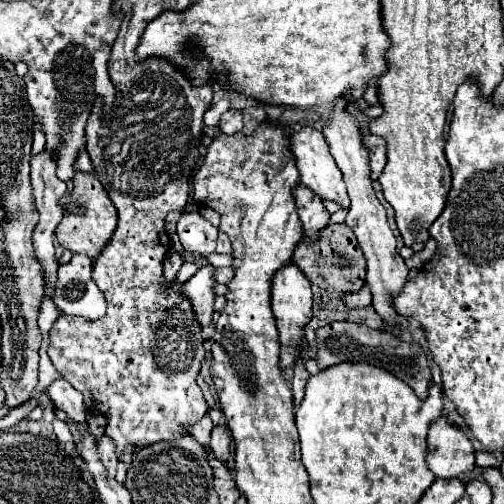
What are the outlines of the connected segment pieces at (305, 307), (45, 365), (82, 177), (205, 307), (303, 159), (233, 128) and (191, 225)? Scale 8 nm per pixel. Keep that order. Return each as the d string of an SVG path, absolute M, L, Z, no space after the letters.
M291 261L287 265L283 265L273 281L271 281L271 307L273 307L273 315L277 319L277 329L279 329L279 339L281 339L281 367L289 369L295 361L295 355L301 353L301 345L303 345L303 327L311 321L313 317L313 291L311 291L311 281L305 277L305 273L301 273L301 269L297 269L297 265Z
M45 337L43 343L41 343L41 351L39 351L39 355L41 355L41 363L39 363L39 382L33 391L33 397L39 397L39 393L41 393L43 389L47 389L49 383L55 381L55 377L59 377L57 369L53 367L53 363L51 363L51 359L49 359L49 355L47 355L47 347L49 347L49 337Z
M75 171L75 177L71 181L71 197L77 201L75 205L79 205L79 207L75 207L75 211L71 211L71 213L65 213L65 217L57 225L57 231L55 231L57 241L65 249L71 249L73 253L83 253L83 255L95 259L97 253L101 253L101 249L113 235L113 229L117 227L117 211L113 207L111 199L107 197L107 191L103 189L101 181L95 177L95 171L91 171L91 173Z
M205 265L201 267L183 287L181 291L187 293L187 297L193 301L193 309L197 313L197 319L201 321L201 325L209 325L211 315L213 315L213 303L215 303L215 267L213 265Z
M303 125L303 127L297 127L291 135L289 135L289 141L291 141L291 153L297 161L297 169L301 173L301 183L309 189L313 189L313 193L317 193L319 197L323 199L331 199L331 201L337 201L341 207L349 209L349 195L347 195L347 189L345 189L345 183L343 183L343 177L341 177L341 171L337 169L331 153L329 153L329 143L325 139L325 135L317 129L313 129L311 125Z
M229 109L227 113L223 113L219 127L221 127L221 131L227 133L227 135L233 135L233 133L241 131L241 129L243 129L243 115L241 115L241 111Z
M183 213L177 221L177 235L183 249L189 253L207 255L215 251L217 227L199 213Z

